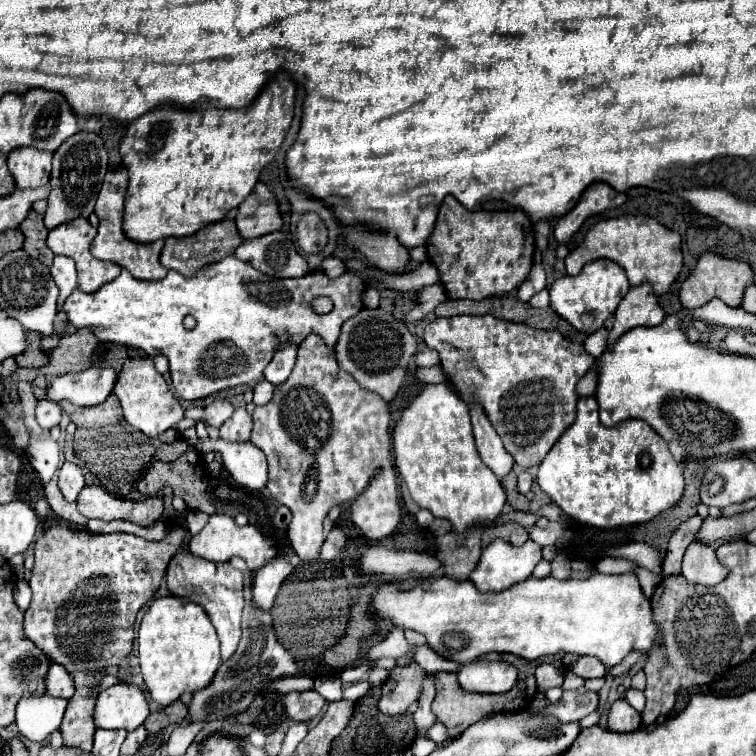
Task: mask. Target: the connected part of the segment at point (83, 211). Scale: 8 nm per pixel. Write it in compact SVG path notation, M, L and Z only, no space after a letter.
M80 130L76 136L68 138L56 152L54 152L54 166L50 176L50 196L48 208L44 214L44 224L48 228L56 228L62 222L74 218L88 218L94 212L96 196L100 192L100 184L104 174L108 172L108 152L102 144L102 138L94 132Z

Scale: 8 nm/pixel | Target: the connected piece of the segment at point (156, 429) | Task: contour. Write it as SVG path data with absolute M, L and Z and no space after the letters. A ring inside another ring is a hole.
M150 358L126 360L122 364L122 372L116 382L114 394L118 396L118 400L122 404L122 412L124 412L124 418L128 420L128 424L132 424L134 428L138 428L140 432L144 432L150 438L166 432L168 428L174 428L174 424L184 418L184 408L180 406L178 398L168 388L162 374L154 368L154 362Z

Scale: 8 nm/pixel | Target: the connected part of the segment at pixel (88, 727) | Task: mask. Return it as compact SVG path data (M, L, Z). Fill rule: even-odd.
M56 526L36 542L34 546L36 564L30 578L32 602L26 610L24 632L36 646L40 646L46 652L46 656L50 656L52 662L62 664L74 676L76 694L70 698L60 726L66 746L80 748L84 752L92 750L92 736L96 730L96 726L92 724L92 704L96 702L96 696L90 696L90 692L104 678L100 674L102 668L106 668L108 664L120 664L130 654L136 616L140 608L154 598L166 574L168 562L182 546L186 534L188 534L186 528L174 528L164 540L148 542L144 538L138 538L126 532L94 534L94 532L88 532L86 528Z

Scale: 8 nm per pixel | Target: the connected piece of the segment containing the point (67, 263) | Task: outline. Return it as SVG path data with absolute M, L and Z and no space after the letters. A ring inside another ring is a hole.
M56 256L50 272L52 272L52 278L54 278L58 290L60 290L58 308L62 310L62 304L66 302L66 298L68 298L68 296L76 290L76 286L78 286L78 282L76 282L76 266L72 264L72 258Z

